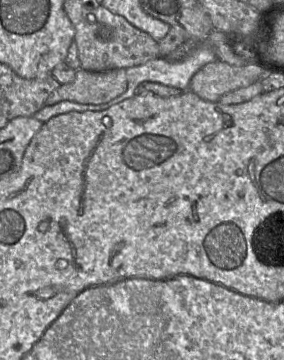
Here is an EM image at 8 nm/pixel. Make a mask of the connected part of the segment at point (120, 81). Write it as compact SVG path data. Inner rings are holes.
M125 69L105 72L76 70L72 82L60 85L46 100L45 105L62 101L97 105L109 102L127 89Z

